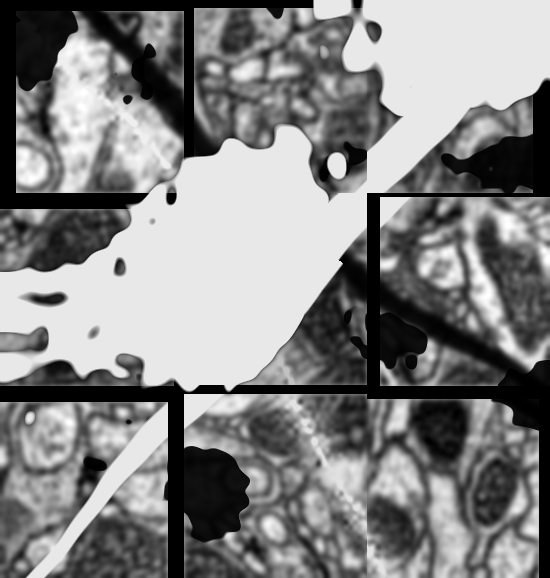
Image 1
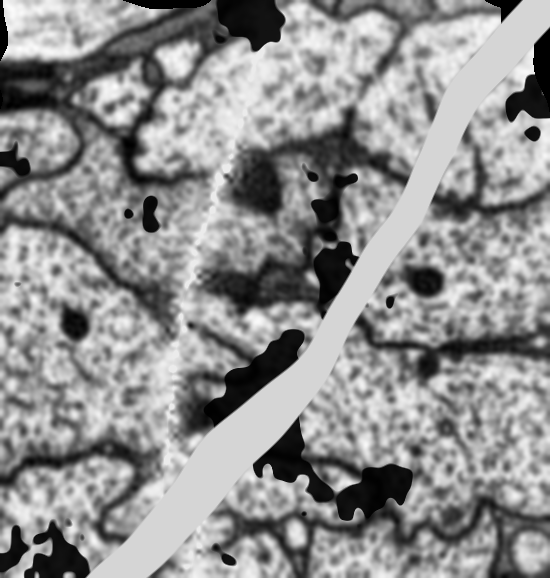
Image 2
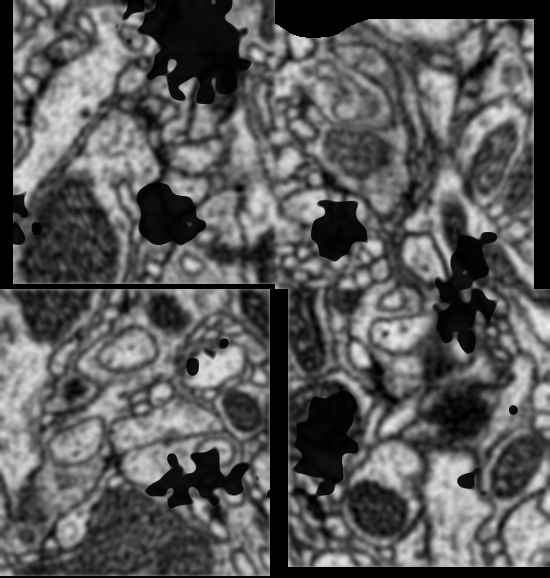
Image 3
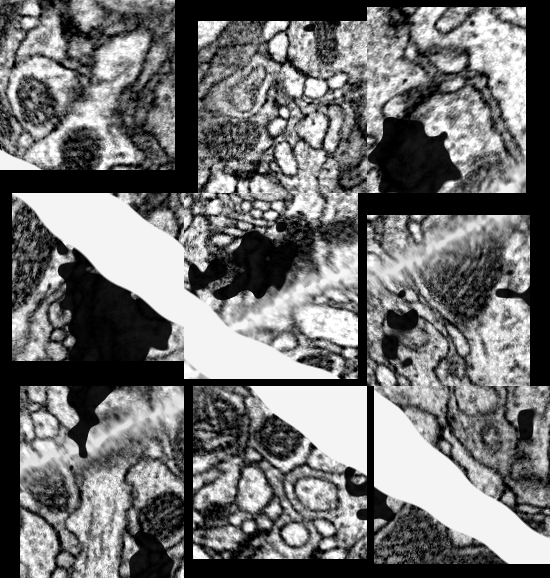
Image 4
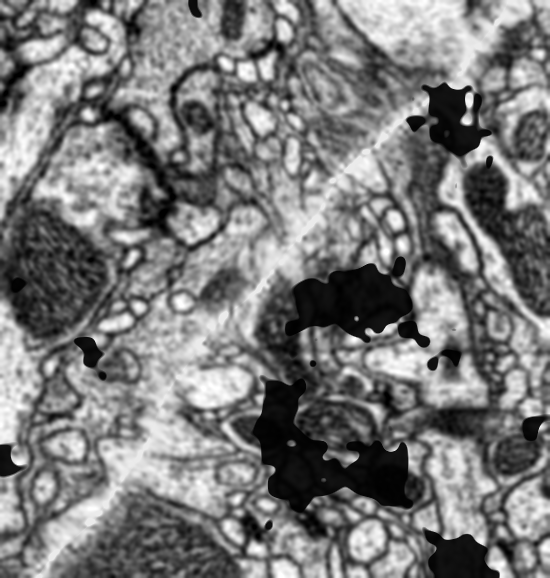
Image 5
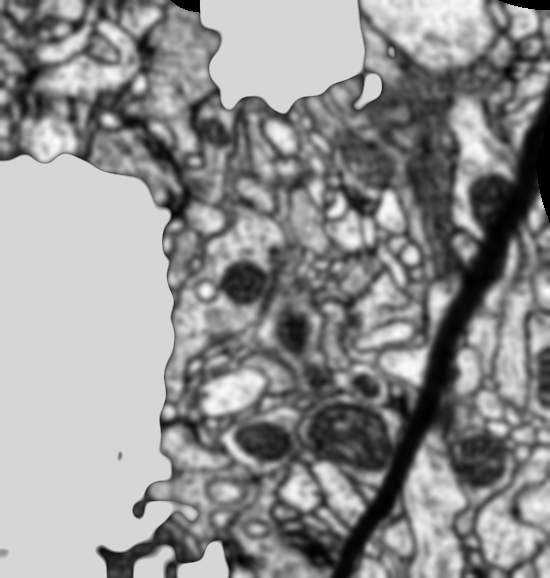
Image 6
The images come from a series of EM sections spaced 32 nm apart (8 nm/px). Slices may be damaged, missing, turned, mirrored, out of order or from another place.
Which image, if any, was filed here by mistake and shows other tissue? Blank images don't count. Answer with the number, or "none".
2

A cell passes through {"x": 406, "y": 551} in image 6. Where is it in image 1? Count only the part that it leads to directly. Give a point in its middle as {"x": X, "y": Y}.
{"x": 417, "y": 570}

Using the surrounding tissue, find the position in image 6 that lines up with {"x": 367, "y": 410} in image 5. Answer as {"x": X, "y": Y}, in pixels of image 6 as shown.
{"x": 381, "y": 416}

